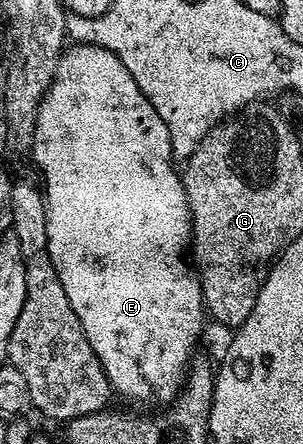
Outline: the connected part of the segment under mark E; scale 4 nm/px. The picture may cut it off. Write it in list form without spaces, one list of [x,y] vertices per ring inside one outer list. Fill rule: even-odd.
[[[75,44],[64,49],[59,67],[55,69],[55,78],[47,90],[47,97],[39,106],[39,119],[35,125],[35,162],[43,169],[42,189],[47,199],[47,231],[49,232],[49,256],[53,260],[53,268],[61,280],[61,288],[65,288],[65,296],[69,296],[69,304],[73,304],[73,312],[77,312],[77,320],[81,320],[85,336],[97,356],[97,360],[107,371],[107,379],[111,381],[112,391],[116,395],[124,394],[135,402],[147,402],[150,398],[159,398],[163,404],[170,404],[179,397],[183,389],[193,357],[195,345],[199,342],[199,333],[203,330],[203,322],[199,318],[187,318],[191,313],[203,314],[205,307],[199,293],[199,280],[192,267],[183,259],[183,253],[188,253],[191,241],[191,209],[183,191],[183,183],[177,173],[173,158],[159,158],[159,134],[171,134],[157,116],[153,104],[139,91],[139,86],[133,80],[131,73],[121,64],[121,60],[104,46],[88,46]]]

